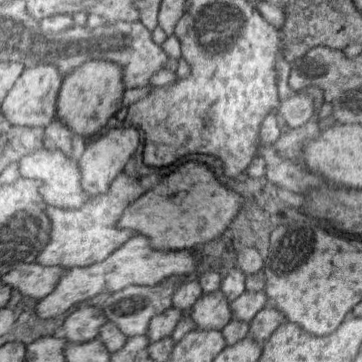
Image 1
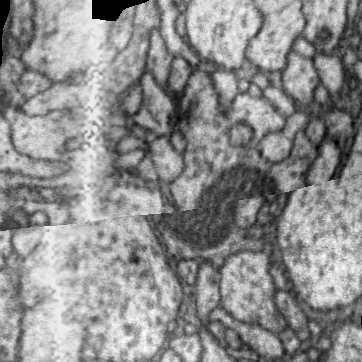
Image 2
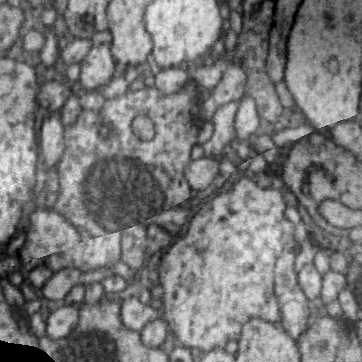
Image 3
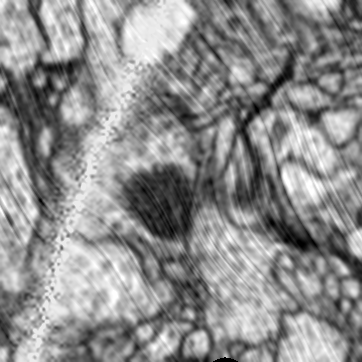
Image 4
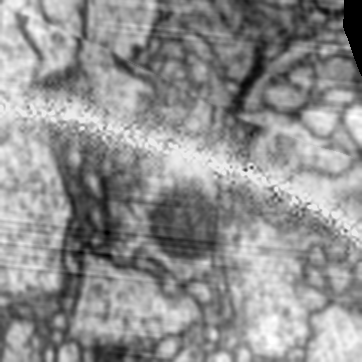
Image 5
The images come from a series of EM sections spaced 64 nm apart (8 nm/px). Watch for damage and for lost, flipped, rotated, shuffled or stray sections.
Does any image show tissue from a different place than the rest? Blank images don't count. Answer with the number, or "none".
1

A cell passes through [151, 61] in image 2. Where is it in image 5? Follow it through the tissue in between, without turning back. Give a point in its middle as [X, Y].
[201, 120]

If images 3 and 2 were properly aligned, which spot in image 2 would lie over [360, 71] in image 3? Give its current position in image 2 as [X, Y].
[42, 3]

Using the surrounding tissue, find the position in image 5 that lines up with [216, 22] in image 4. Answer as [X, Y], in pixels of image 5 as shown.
[179, 14]

